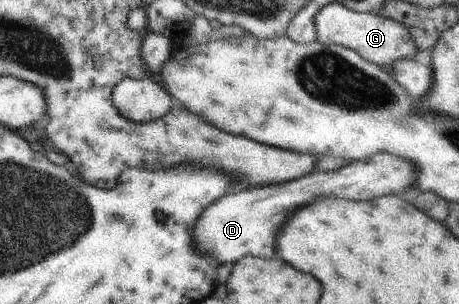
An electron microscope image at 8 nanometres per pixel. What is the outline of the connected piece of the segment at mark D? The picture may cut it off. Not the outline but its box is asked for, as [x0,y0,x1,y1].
[192,154,418,266]

